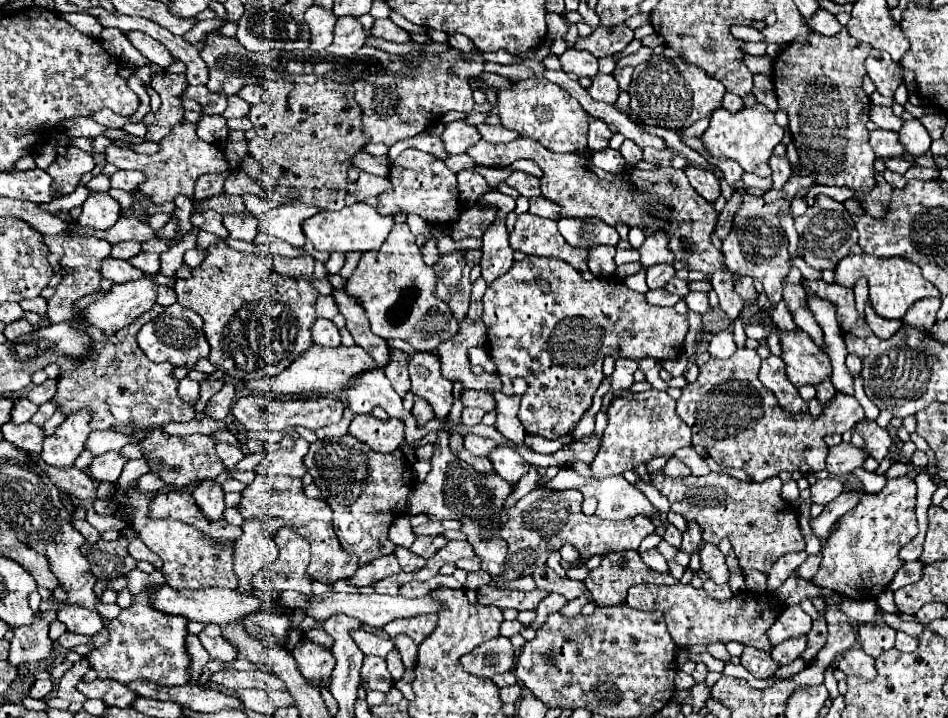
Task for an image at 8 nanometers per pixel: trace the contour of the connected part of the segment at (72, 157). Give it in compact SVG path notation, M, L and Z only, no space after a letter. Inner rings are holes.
M68 148L48 166L46 172L52 176L52 186L56 188L58 196L64 196L74 192L74 188L80 184L80 178L90 170L94 170L92 156L78 148Z

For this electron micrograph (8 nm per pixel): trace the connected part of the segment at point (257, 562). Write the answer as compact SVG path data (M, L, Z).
M244 520L242 524L244 536L236 540L236 554L234 554L234 572L238 576L238 590L242 594L252 594L254 588L250 584L252 576L260 570L272 564L278 558L278 546L276 542L264 532L262 524L258 520Z

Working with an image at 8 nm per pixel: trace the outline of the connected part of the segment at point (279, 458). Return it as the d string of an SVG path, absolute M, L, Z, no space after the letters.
M298 438L296 446L292 450L276 448L266 454L266 458L256 466L258 474L270 476L270 474L280 474L280 476L292 476L292 478L302 478L306 474L306 468L302 464L304 454L308 452L308 442Z

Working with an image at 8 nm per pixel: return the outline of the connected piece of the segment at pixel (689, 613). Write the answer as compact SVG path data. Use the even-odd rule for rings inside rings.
M640 584L632 586L628 590L626 604L630 608L642 610L642 612L652 612L660 610L666 618L668 632L672 640L682 646L694 646L694 644L712 644L712 642L740 642L746 646L754 646L760 650L770 650L770 640L766 636L766 630L774 624L774 620L780 616L780 604L770 598L768 600L758 600L754 596L732 596L726 602L710 598L702 588L696 590L690 584L674 584L674 586L656 586L656 584Z

